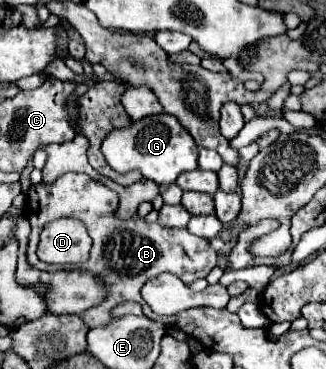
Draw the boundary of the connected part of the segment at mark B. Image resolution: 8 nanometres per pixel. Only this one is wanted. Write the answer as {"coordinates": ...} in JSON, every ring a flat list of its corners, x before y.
{"coordinates":[[66,173,54,185,32,185,26,193,26,207,24,217,32,225,30,233,30,245,28,245,28,261,42,269,42,261,36,257,38,241,42,229,60,217,72,217,86,225,88,235,92,237,92,249,88,261,80,265,80,269,92,271,96,277,102,277,108,285,108,297,102,305,96,305,82,313,86,319,86,325,98,327,112,321,110,311,124,303,124,301,136,301,144,307,144,313,148,315,148,305,144,303,140,289,142,285,160,273,174,273,184,283,190,283,194,279,206,277,214,267,218,253,210,247,208,239,196,237,188,233,188,229,166,229,158,223,146,223,142,217,132,219,118,219,114,217,114,209,118,207,118,195,102,185,100,181,94,181,86,173]]}

